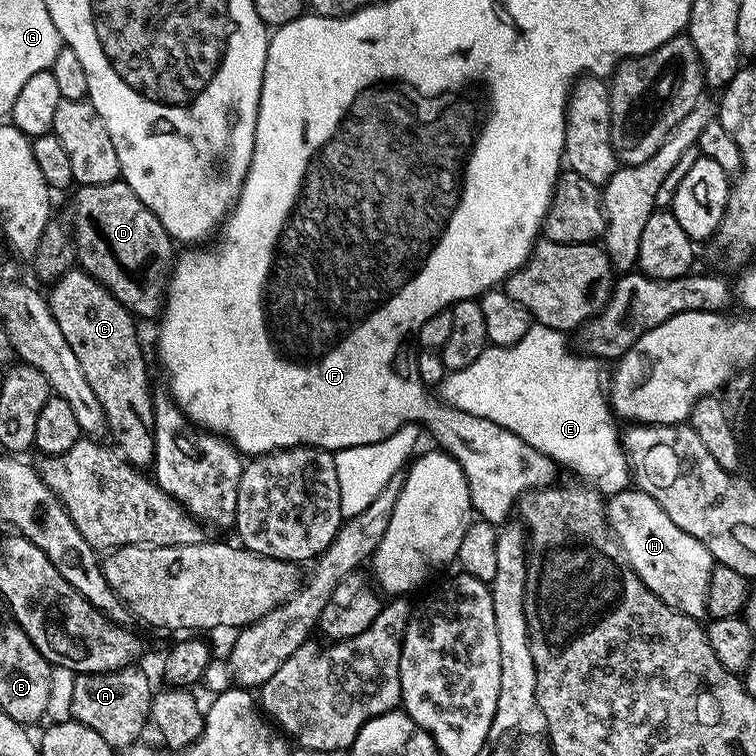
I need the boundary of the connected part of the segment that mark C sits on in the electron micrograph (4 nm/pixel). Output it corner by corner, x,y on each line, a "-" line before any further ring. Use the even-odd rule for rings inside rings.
79,266
69,268
56,280
51,281
47,289
46,299
54,314
54,322
58,322
58,330
62,330
70,350
74,350
74,358
78,358
78,366
82,366
82,374
86,374
86,382
90,382
90,390
102,402
104,423
107,433
116,442
115,447
127,463
137,470
144,470
155,461
154,422
156,415
152,409
152,389
148,384
148,364
144,361
144,352
140,349
140,336
136,333
137,321
132,313
110,294
110,290
102,287
90,273

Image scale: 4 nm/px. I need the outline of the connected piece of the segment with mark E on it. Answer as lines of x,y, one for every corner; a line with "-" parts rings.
533,323
532,327
505,348
489,346
466,370
448,372
438,389
443,403
477,418
489,419
529,443
534,450
555,460
557,456
592,456
596,448
612,448
612,436
604,424
596,424
596,392
592,392
592,359
588,354
575,356
563,331

